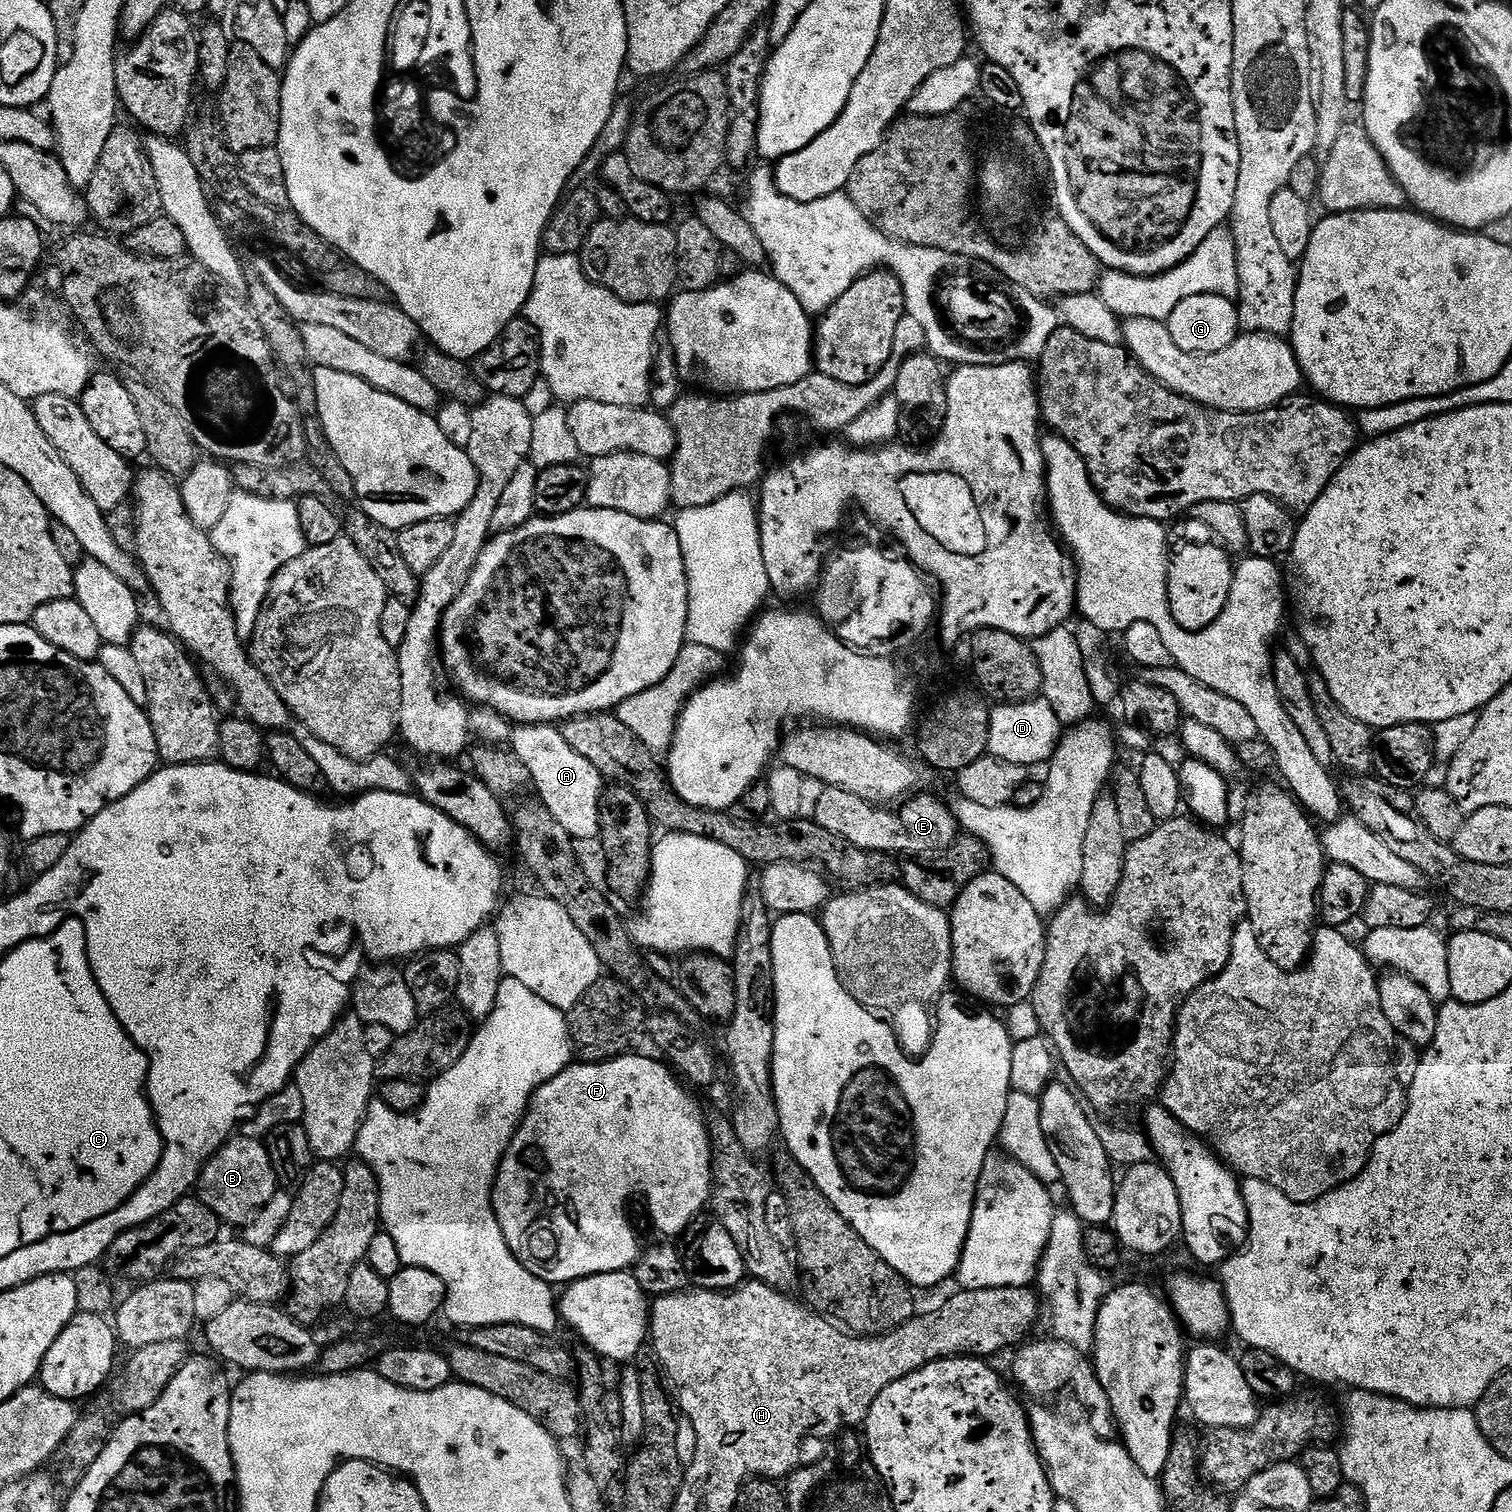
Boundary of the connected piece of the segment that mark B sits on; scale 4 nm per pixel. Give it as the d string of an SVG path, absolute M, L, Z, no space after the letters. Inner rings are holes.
M245 1134L233 1135L232 1139L205 1164L198 1181L198 1198L225 1225L244 1226L253 1221L260 1211L275 1198L278 1191L274 1166L270 1162L267 1147L259 1139Z

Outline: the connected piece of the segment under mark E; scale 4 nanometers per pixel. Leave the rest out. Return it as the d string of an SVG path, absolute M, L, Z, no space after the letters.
M825 787L823 791L816 800L816 824L822 826L822 830L830 830L838 838L850 842L855 848L889 854L901 852L899 855L904 858L920 858L928 854L924 852L944 852L951 844L953 847L957 843L958 825L943 799L913 795L899 805L900 812L892 812L896 810L867 804L858 798L858 794L843 792L841 788Z

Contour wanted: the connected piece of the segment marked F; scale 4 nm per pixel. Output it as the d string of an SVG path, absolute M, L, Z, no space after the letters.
M625 1054L613 1060L604 1060L601 1064L573 1062L557 1076L550 1078L550 1082L546 1082L532 1095L524 1119L500 1159L496 1185L492 1187L492 1209L498 1218L498 1226L502 1226L506 1246L510 1246L514 1258L518 1258L518 1262L522 1262L522 1266L526 1266L530 1274L542 1278L550 1285L567 1286L573 1280L581 1280L594 1274L622 1272L635 1265L640 1258L642 1243L636 1237L636 1232L628 1221L628 1212L624 1209L631 1196L645 1196L652 1203L652 1224L664 1238L676 1238L672 1236L679 1232L680 1235L687 1233L692 1227L692 1221L703 1213L700 1212L703 1208L709 1207L712 1199L712 1139L708 1137L706 1112L700 1109L700 1104L694 1097L688 1096L681 1077L667 1063L659 1059L651 1060L648 1056L632 1055Z

